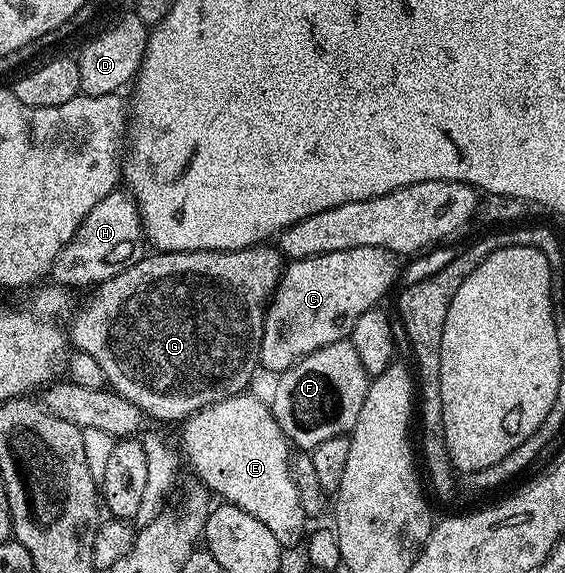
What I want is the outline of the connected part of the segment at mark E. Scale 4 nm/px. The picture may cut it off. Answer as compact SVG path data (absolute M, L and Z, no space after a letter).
M251 392L234 394L217 404L209 404L201 408L196 414L182 423L183 450L195 469L195 474L200 483L206 486L212 495L220 494L224 503L241 508L249 512L249 516L257 516L273 536L284 548L291 548L304 541L308 533L309 516L303 507L295 477L291 474L291 459L293 447L287 441L285 432L277 424L270 405L259 398L254 398Z

